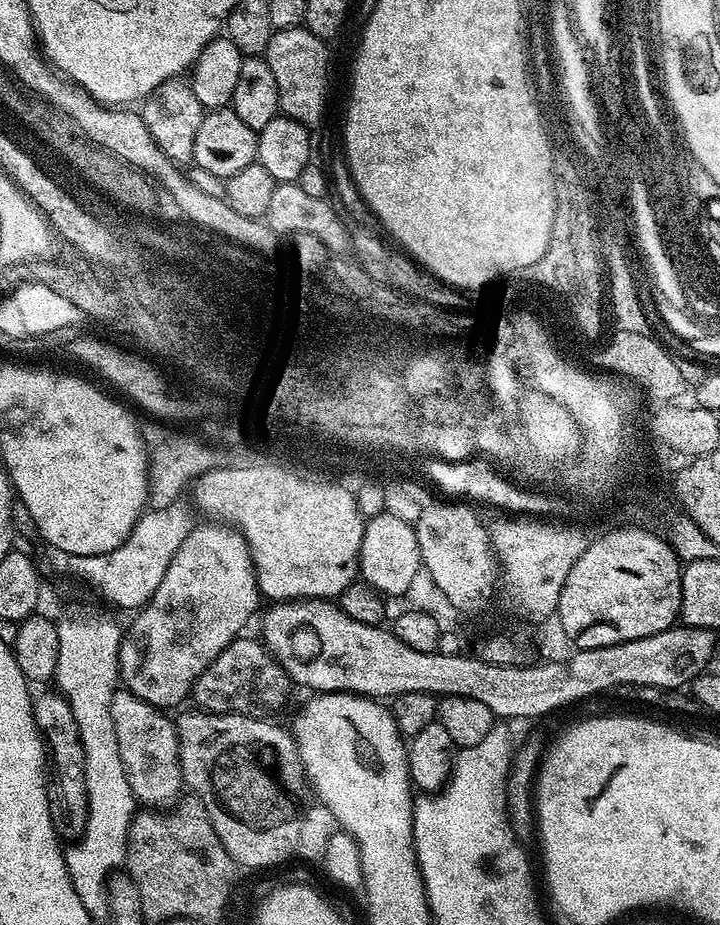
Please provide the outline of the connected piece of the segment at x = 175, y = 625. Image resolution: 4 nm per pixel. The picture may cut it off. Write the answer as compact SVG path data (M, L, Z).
M203 522L197 523L193 527L192 532L182 542L182 546L178 547L178 552L174 554L174 558L170 561L170 566L166 569L166 574L162 577L153 597L150 598L148 604L139 609L132 617L132 625L127 625L126 631L120 638L120 679L123 687L128 689L145 702L152 704L156 708L163 710L171 710L175 704L180 704L185 699L189 699L190 693L197 678L202 674L202 670L206 670L206 666L210 666L210 662L214 662L214 658L218 658L218 654L222 654L222 650L226 650L226 646L230 646L232 641L241 635L240 632L248 624L248 619L256 612L256 607L262 604L260 587L256 584L256 572L252 568L252 559L248 553L248 543L244 541L244 536L235 527L221 524L219 522Z

